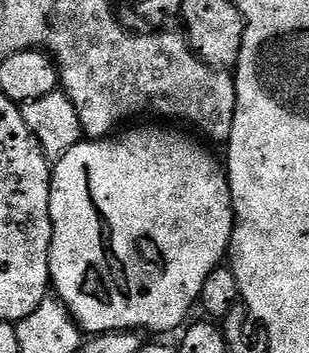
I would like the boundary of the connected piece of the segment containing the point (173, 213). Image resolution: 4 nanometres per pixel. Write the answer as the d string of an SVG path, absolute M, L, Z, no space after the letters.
M145 127L142 131L129 131L126 135L120 135L118 134L112 141L79 142L75 145L75 149L71 149L63 158L52 164L49 181L51 189L49 212L53 226L49 250L51 287L56 298L69 310L73 322L81 328L82 332L90 336L103 335L106 331L146 333L145 331L175 330L176 332L190 318L189 310L198 306L207 277L211 277L213 270L226 262L235 222L229 177L226 168L222 164L220 167L213 160L212 153L196 143L198 142L196 138L188 139L177 131L160 131L157 127Z

